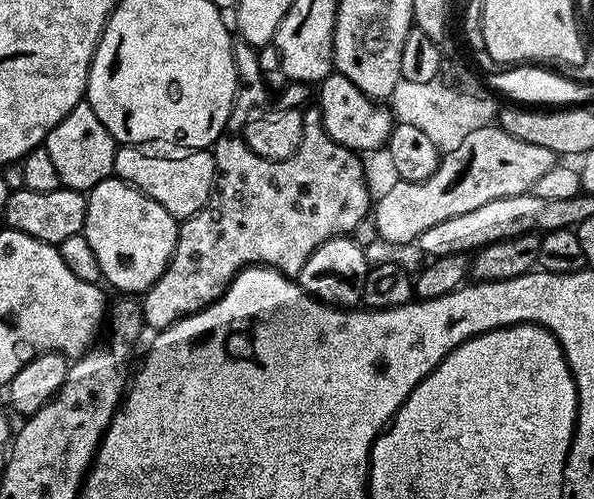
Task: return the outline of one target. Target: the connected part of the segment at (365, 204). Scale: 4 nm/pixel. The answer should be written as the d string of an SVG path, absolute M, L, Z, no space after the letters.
M311 104L311 107L308 108L308 110L304 109L302 111L303 116L303 135L301 136L301 142L300 147L297 148L296 154L293 156L289 156L288 159L281 160L280 162L274 162L271 159L263 159L259 155L255 155L250 148L246 144L246 140L243 136L240 136L238 133L237 135L231 134L232 132L224 132L221 137L215 141L215 145L213 147L213 153L215 156L215 188L211 192L211 199L205 203L204 206L202 206L199 211L194 214L191 218L185 218L182 219L181 225L179 227L179 239L177 240L177 248L173 252L173 256L171 257L171 262L167 265L165 268L165 272L162 274L161 277L159 277L156 282L148 288L146 294L142 295L141 298L141 305L143 308L143 324L144 327L148 331L151 330L151 332L158 332L160 330L164 330L165 328L169 328L174 324L177 320L181 320L185 316L189 316L190 314L196 314L199 310L204 310L206 306L209 304L213 304L216 300L218 300L225 291L228 290L231 286L231 281L238 275L246 266L271 266L274 270L279 270L282 274L288 275L288 276L297 276L301 272L301 268L305 268L305 260L309 260L309 256L313 256L313 252L317 247L319 247L321 244L325 244L325 240L333 240L334 238L341 238L344 236L351 236L354 235L356 232L355 229L358 228L359 225L362 224L363 221L368 221L369 218L369 211L372 209L373 206L373 194L371 198L371 194L369 191L367 191L367 174L365 171L363 171L363 162L358 153L354 150L350 150L349 148L345 148L341 144L337 144L337 140L333 140L333 136L329 136L329 132L325 132L325 128L323 127L323 121L321 120L321 116L319 115L319 107L318 105Z

